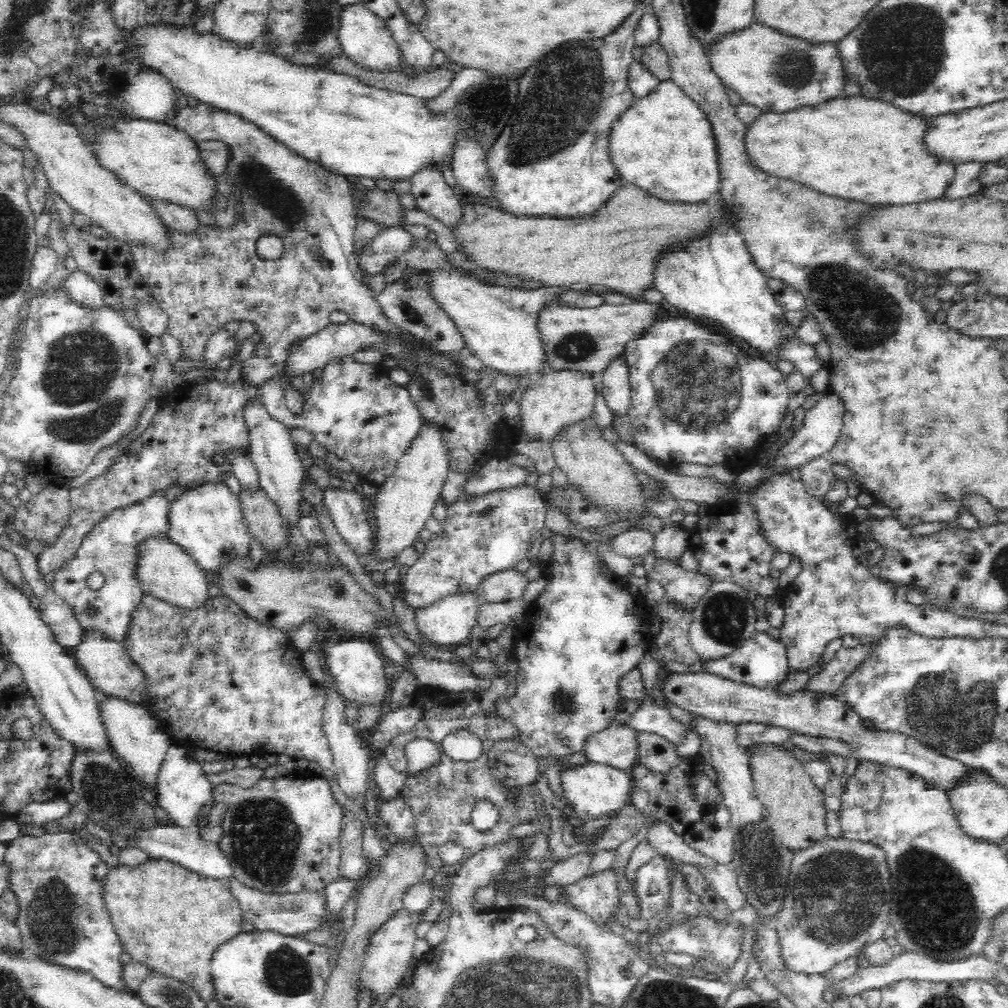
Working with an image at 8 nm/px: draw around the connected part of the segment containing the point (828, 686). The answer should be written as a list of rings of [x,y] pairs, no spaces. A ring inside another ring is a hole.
[[[868,643],[856,648],[840,648],[823,670],[812,676],[803,690],[820,691],[834,695],[843,685],[844,680],[855,670],[864,658],[869,657]]]

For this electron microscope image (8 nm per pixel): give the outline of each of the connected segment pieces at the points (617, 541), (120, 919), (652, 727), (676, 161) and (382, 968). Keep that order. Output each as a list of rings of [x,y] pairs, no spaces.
[[[628,529],[616,536],[608,542],[610,552],[619,554],[624,558],[634,558],[635,556],[642,558],[649,552],[653,543],[654,534],[644,532],[638,529]]]
[[[155,859],[146,860],[134,868],[122,865],[110,867],[108,873],[104,885],[104,901],[116,933],[123,942],[123,951],[150,970],[191,986],[205,1003],[216,1000],[216,986],[210,967],[212,958],[221,946],[245,932],[242,928],[243,910],[228,883],[205,878],[172,861]]]
[[[655,702],[639,703],[628,721],[628,726],[638,733],[658,734],[676,746],[685,740],[690,728],[674,720],[670,710]]]
[[[670,79],[660,81],[654,92],[637,99],[631,110],[613,125],[610,157],[624,182],[634,184],[664,200],[700,202],[718,192],[722,184],[713,126],[697,103]]]
[[[406,909],[399,910],[390,917],[370,938],[364,966],[361,970],[361,984],[366,991],[382,996],[400,985],[404,972],[412,957],[414,942],[416,942],[415,923],[410,918],[411,913]]]

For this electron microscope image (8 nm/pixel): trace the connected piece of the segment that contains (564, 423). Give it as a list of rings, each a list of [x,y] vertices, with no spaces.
[[[572,370],[545,372],[534,378],[534,384],[525,391],[520,398],[521,438],[551,446],[560,433],[593,414],[594,399],[597,396],[592,375]]]

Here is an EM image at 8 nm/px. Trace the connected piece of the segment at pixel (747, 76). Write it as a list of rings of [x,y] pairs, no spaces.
[[[758,22],[752,23],[746,30],[740,30],[716,42],[707,50],[707,56],[712,70],[722,79],[724,88],[734,90],[740,94],[743,103],[760,108],[762,113],[785,114],[804,106],[814,106],[830,99],[834,100],[844,93],[844,88],[850,83],[836,44],[826,42],[812,46],[802,38],[790,38],[778,34],[776,30],[766,28]]]

